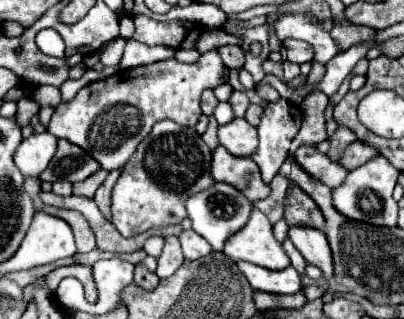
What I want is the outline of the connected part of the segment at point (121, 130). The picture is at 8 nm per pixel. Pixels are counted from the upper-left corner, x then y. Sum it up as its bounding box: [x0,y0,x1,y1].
[48,48,224,170]

